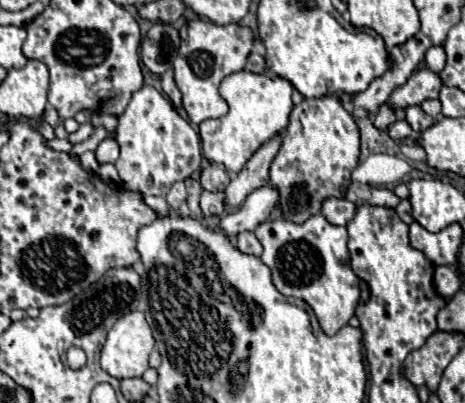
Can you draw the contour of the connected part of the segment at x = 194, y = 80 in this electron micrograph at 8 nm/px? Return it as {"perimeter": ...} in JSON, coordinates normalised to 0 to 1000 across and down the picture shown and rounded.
{"perimeter":[[[417,47],[387,72],[391,112],[374,151],[374,196],[391,231],[391,261],[413,305],[430,310],[443,295],[482,290],[490,280],[490,256],[473,241],[469,221],[482,191],[520,176],[529,141],[542,122],[542,77],[533,67],[499,62],[460,62],[452,52]]]}

